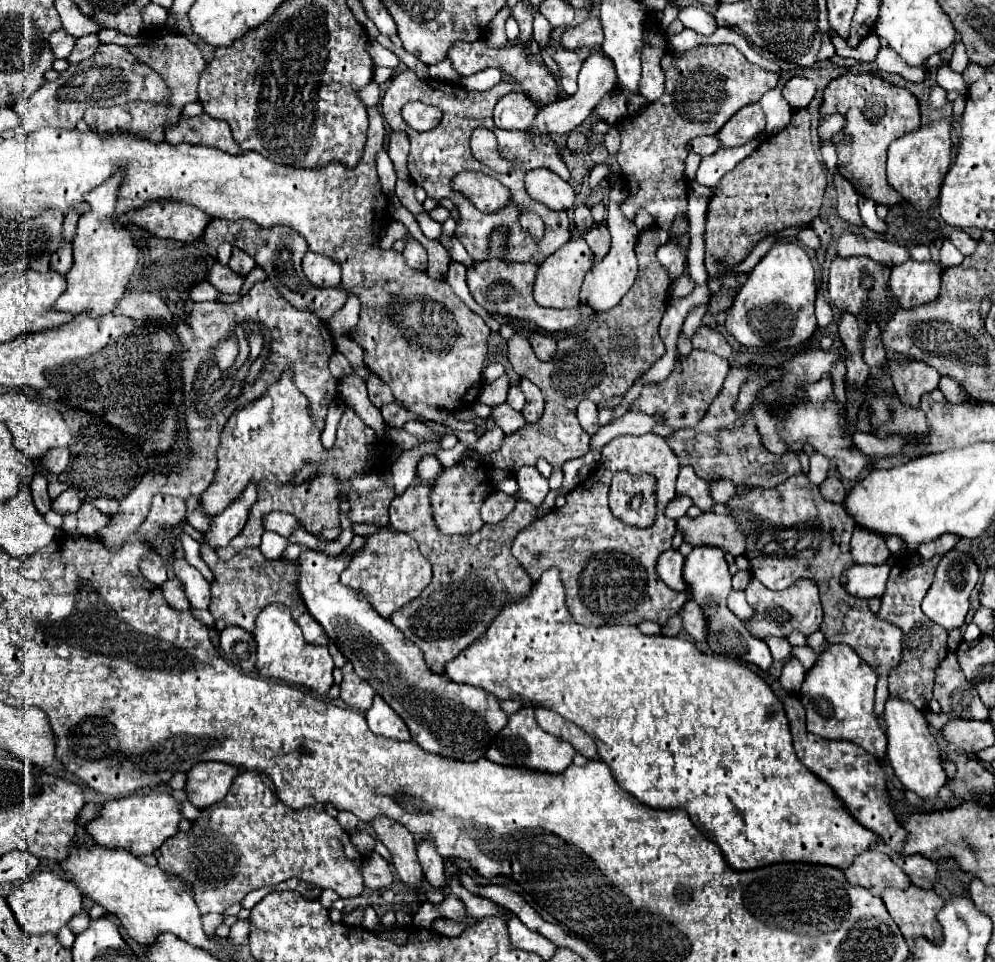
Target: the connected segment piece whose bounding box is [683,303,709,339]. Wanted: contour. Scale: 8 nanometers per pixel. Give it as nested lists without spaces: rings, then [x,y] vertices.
[[[707,303],[707,305],[693,307],[693,309],[689,311],[689,315],[687,315],[685,323],[683,323],[683,333],[685,333],[689,339],[693,337],[693,333],[697,331],[697,327],[701,325],[701,321],[703,321],[703,317],[705,317],[707,311],[709,311],[709,303]]]

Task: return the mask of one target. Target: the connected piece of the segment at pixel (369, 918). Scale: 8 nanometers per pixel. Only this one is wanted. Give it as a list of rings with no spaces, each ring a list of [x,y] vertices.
[[[363,905],[363,921],[361,921],[361,925],[365,927],[365,929],[375,929],[375,925],[379,923],[379,917],[377,917],[377,913],[373,911],[373,907],[371,905]]]

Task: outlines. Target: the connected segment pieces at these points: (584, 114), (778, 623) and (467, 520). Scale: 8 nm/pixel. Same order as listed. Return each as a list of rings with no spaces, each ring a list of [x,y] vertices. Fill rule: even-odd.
[[[595,49],[587,57],[587,61],[585,61],[585,65],[583,65],[583,69],[579,73],[579,91],[573,97],[569,97],[569,99],[561,99],[561,103],[555,101],[551,105],[539,107],[539,111],[535,115],[535,121],[533,121],[533,127],[527,129],[527,131],[531,135],[551,135],[551,133],[563,135],[563,133],[571,133],[575,127],[579,127],[589,117],[589,113],[603,99],[603,95],[613,91],[615,79],[617,79],[617,75],[615,75],[615,69],[611,65],[611,59],[605,57],[601,49]]]
[[[751,579],[749,587],[745,591],[745,597],[747,597],[749,605],[755,609],[755,617],[751,621],[747,621],[745,625],[759,639],[763,639],[767,635],[787,637],[793,629],[799,629],[801,633],[811,635],[819,629],[821,619],[823,619],[817,585],[813,581],[797,581],[791,587],[787,587],[785,591],[771,591],[771,589],[759,585],[759,581]]]
[[[455,465],[453,469],[443,469],[443,473],[433,481],[431,487],[431,509],[433,509],[433,521],[437,525],[437,529],[445,535],[455,535],[455,533],[475,533],[483,527],[483,521],[479,517],[479,509],[483,505],[483,501],[487,499],[491,491],[491,483],[483,481],[483,483],[473,483],[465,473],[463,467]]]

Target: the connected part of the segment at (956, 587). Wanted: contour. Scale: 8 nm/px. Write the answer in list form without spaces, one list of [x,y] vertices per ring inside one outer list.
[[[951,549],[949,553],[945,553],[937,565],[935,571],[935,579],[923,599],[923,613],[935,621],[937,625],[945,627],[947,631],[963,627],[965,617],[967,617],[967,609],[969,609],[969,595],[973,591],[973,587],[979,583],[979,565],[975,563],[975,559],[967,553],[961,553],[957,549]]]

